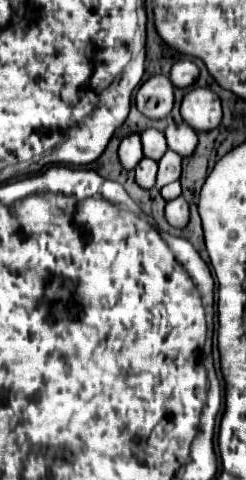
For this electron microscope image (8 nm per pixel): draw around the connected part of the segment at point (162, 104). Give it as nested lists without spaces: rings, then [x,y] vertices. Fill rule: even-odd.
[[[153,76],[139,86],[135,96],[137,110],[151,118],[161,120],[167,118],[173,110],[173,84],[167,76]]]

